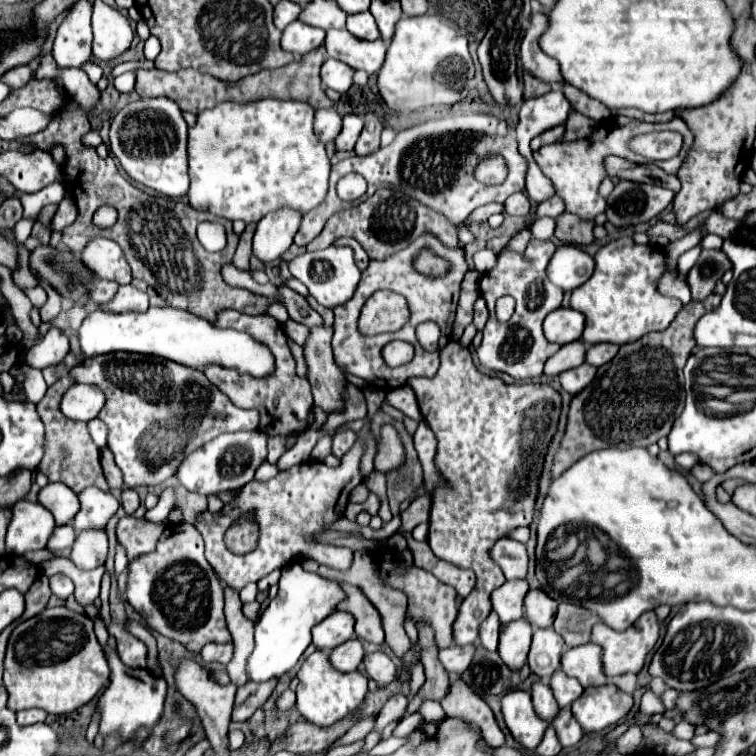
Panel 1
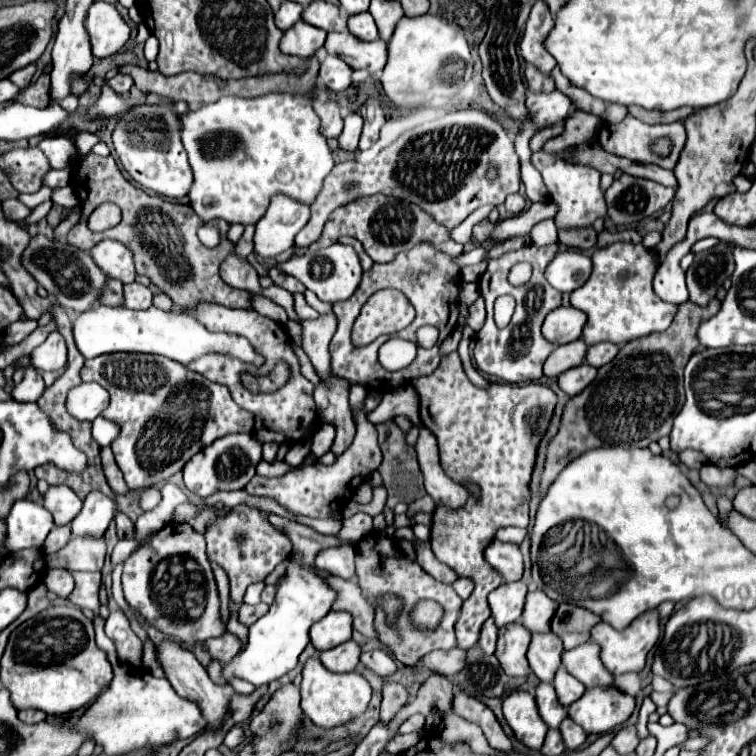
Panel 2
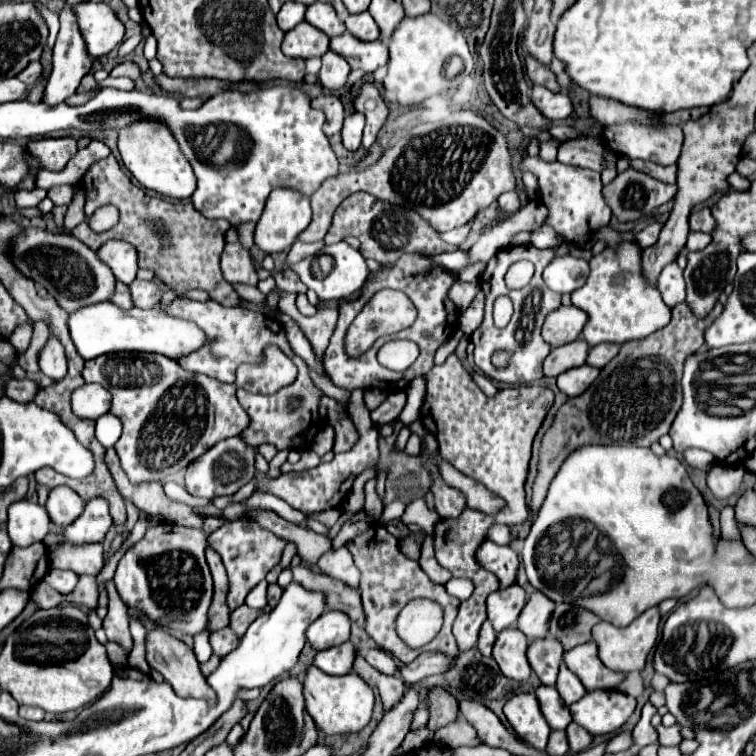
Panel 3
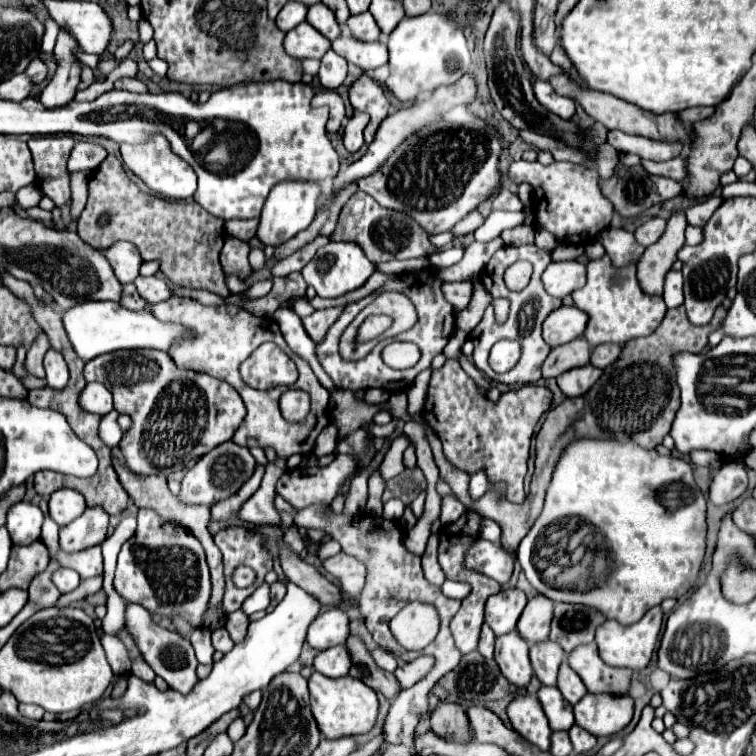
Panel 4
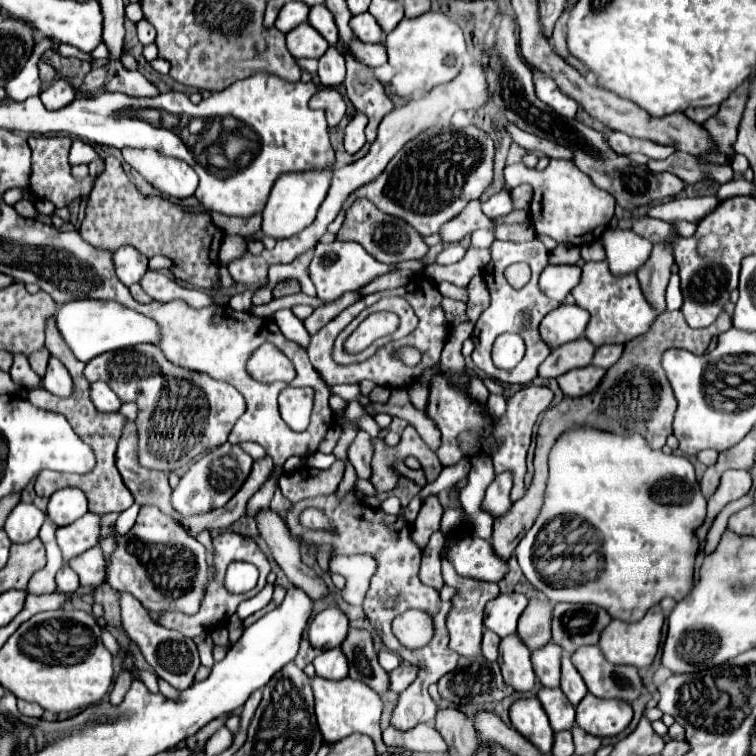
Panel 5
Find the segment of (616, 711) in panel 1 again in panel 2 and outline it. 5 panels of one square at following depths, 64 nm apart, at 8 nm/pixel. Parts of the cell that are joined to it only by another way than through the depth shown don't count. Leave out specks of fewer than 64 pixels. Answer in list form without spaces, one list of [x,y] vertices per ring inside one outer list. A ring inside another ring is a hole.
[[[614,686],[592,688],[570,706],[568,716],[588,734],[606,734],[624,724],[634,712],[634,706],[634,698]]]

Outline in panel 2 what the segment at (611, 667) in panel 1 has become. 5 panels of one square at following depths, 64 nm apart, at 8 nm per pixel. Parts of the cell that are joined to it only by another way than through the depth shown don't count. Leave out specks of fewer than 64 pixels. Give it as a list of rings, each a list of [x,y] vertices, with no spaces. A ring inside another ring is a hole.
[[[646,610],[644,614],[640,614],[628,628],[624,630],[614,630],[610,624],[600,622],[592,628],[592,640],[600,646],[600,658],[606,664],[606,668],[618,676],[618,674],[626,674],[626,672],[642,672],[644,662],[648,652],[652,650],[652,646],[656,644],[660,636],[660,616],[658,610]]]

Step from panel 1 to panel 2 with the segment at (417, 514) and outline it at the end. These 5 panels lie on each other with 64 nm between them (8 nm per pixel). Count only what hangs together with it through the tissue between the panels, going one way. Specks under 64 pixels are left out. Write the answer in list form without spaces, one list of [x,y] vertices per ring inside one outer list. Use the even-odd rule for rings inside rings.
[[[424,496],[424,498],[420,498],[420,500],[416,500],[414,504],[408,506],[408,516],[412,516],[412,514],[418,512],[418,510],[422,510],[422,512],[432,512],[434,508],[436,508],[434,500],[432,500],[430,496]]]

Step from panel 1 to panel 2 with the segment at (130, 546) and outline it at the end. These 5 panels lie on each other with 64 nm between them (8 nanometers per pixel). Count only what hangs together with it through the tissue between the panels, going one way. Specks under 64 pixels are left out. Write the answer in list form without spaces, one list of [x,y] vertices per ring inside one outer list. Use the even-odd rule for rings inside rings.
[[[116,508],[114,522],[116,522],[116,530],[118,530],[120,538],[132,538],[134,536],[134,524],[130,522],[130,518],[120,508]]]

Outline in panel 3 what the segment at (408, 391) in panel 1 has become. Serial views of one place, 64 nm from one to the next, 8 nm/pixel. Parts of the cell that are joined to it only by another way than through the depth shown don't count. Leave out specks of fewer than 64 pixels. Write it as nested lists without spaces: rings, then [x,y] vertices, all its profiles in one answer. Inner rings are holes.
[[[404,392],[390,394],[390,396],[388,396],[376,410],[370,412],[372,422],[374,422],[376,426],[382,426],[382,424],[388,424],[388,422],[396,420],[398,414],[402,412],[404,404],[406,404],[406,394],[404,394]]]

